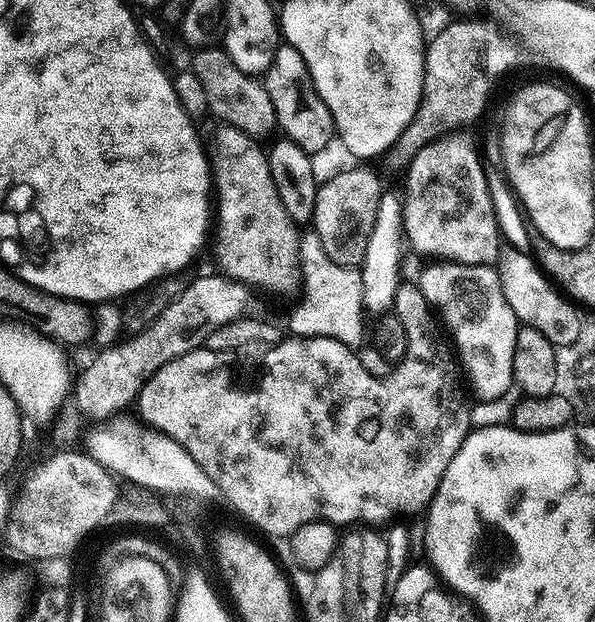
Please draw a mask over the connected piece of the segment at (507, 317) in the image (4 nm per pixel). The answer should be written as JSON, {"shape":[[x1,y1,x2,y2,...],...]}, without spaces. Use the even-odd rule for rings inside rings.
{"shape":[[437,259,425,263,421,274,415,278,415,284,422,299,439,318,444,332,453,336,452,344,460,368,468,384,469,381,473,384,477,392,476,400,490,401,506,396,510,392,508,389,514,388,513,360,519,322,503,295,496,268,491,265,460,265]]}

